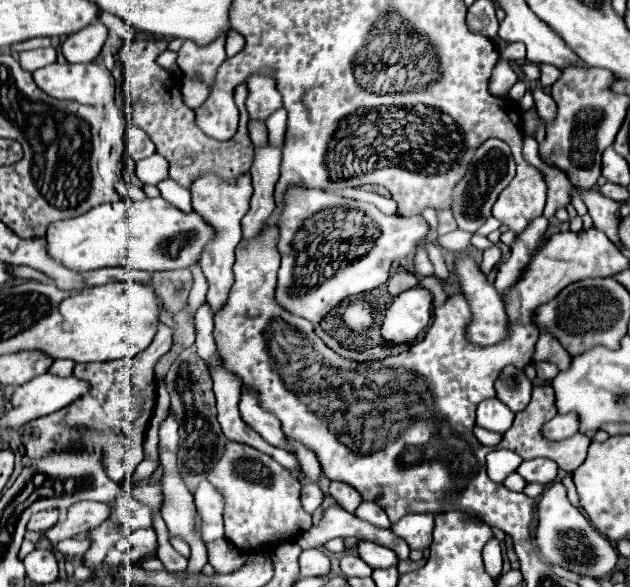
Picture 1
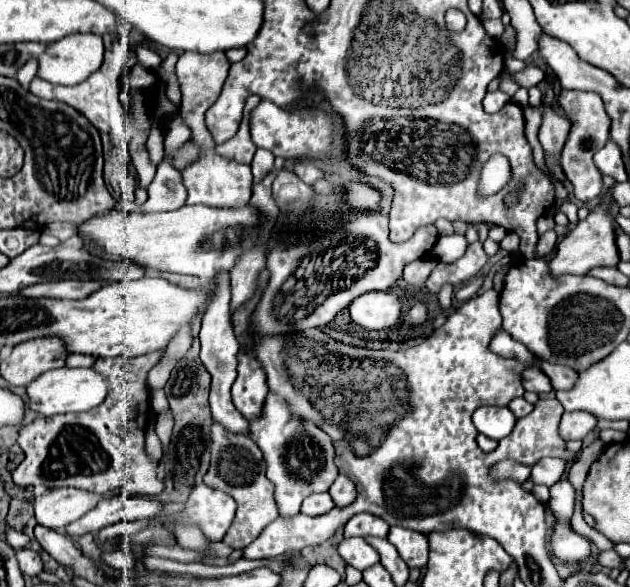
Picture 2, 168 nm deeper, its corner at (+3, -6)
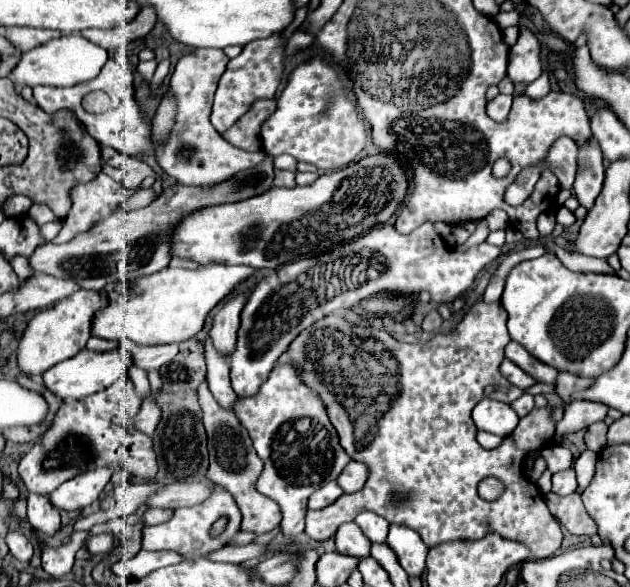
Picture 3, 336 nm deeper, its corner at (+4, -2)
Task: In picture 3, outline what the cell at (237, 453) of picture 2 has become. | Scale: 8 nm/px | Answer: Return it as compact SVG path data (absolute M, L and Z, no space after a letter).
M205 382L199 386L199 404L201 404L201 410L203 410L203 424L205 424L205 430L207 430L207 436L209 436L207 480L225 486L233 494L239 510L241 510L241 516L243 516L243 520L241 520L241 530L243 532L253 532L253 534L271 532L273 528L279 526L281 512L279 512L279 506L271 498L267 498L267 496L263 496L255 490L255 482L257 482L257 478L263 470L263 462L257 456L257 452L253 450L247 430L241 426L235 412L221 408L213 400Z

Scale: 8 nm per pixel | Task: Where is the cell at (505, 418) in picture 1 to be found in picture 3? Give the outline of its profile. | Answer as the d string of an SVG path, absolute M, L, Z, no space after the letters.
M485 398L473 408L473 422L479 430L505 438L515 430L519 416L509 404Z

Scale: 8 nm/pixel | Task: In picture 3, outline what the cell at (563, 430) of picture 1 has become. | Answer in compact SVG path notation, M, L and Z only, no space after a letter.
M575 400L565 408L563 420L557 424L557 434L569 434L579 432L583 428L589 428L593 422L599 422L607 416L607 406L599 402L587 402L587 400Z

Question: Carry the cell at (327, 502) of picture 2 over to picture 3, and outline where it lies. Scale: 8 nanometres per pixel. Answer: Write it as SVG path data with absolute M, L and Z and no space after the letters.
M329 482L329 484L325 484L323 488L319 488L317 492L313 492L311 494L311 498L309 498L309 510L319 510L319 508L325 508L325 506L329 506L329 504L333 504L339 496L341 496L343 492L341 492L341 488L337 486L337 482Z

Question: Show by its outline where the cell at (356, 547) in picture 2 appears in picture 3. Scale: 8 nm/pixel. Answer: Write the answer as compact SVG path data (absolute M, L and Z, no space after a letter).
M355 522L339 526L335 534L335 544L339 554L347 554L353 558L365 558L369 556L369 550L371 550L369 538L361 532L361 528Z

